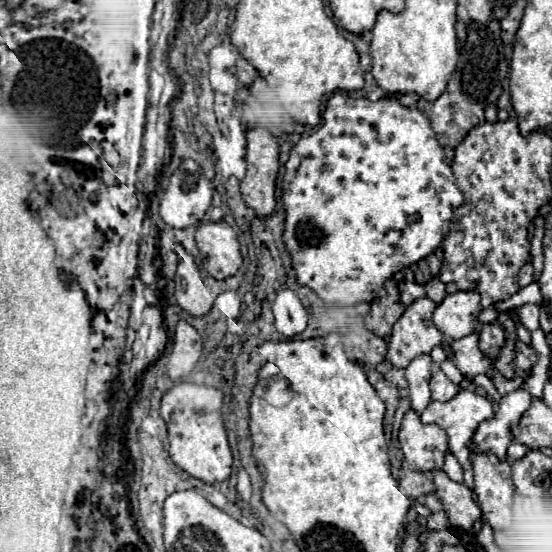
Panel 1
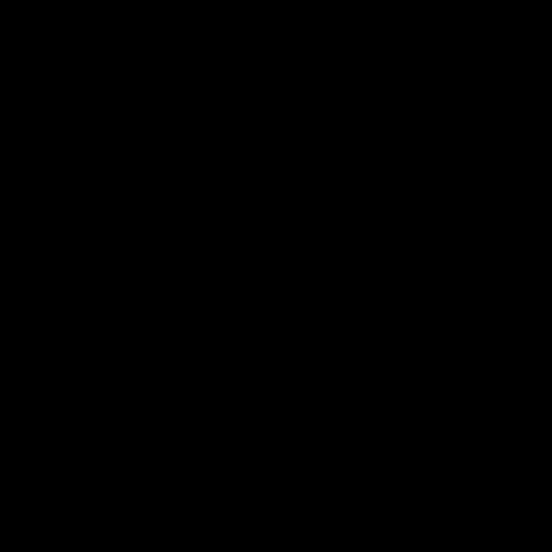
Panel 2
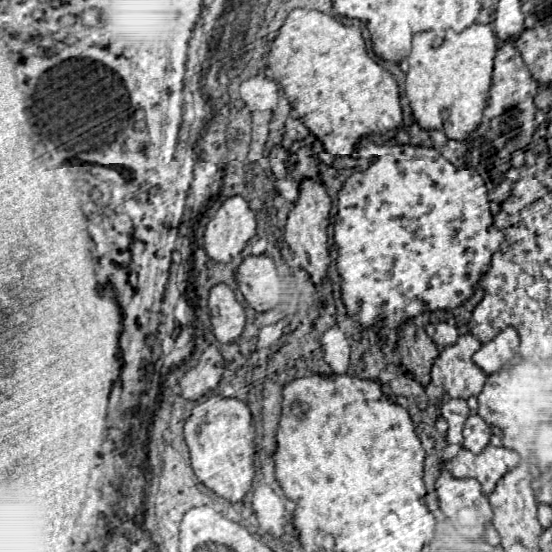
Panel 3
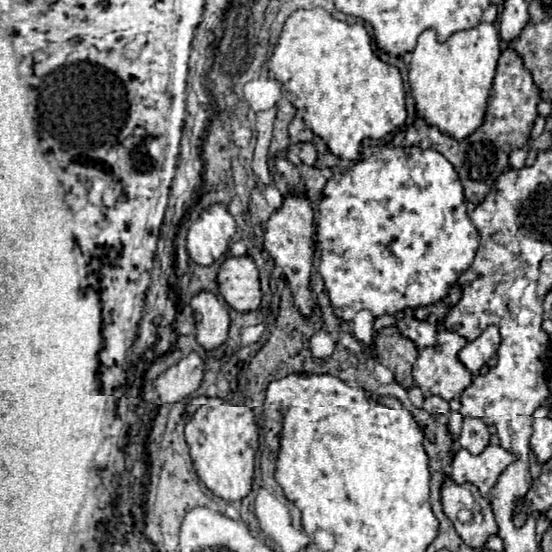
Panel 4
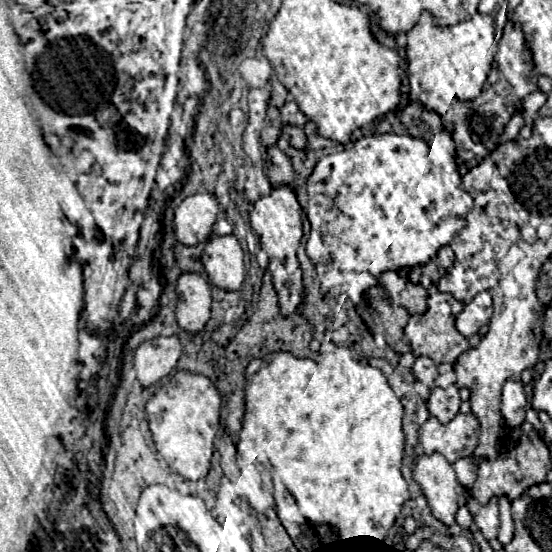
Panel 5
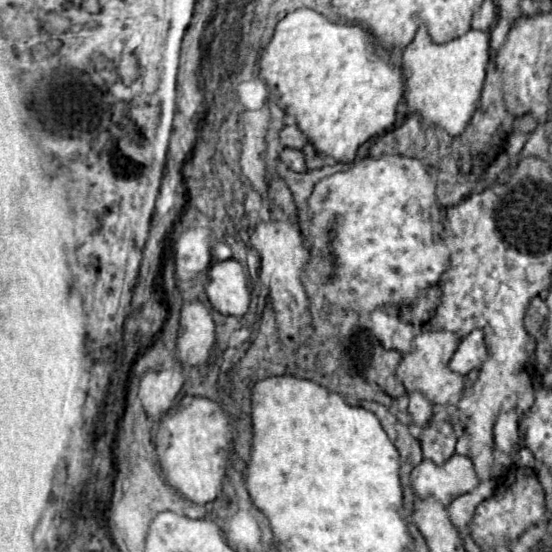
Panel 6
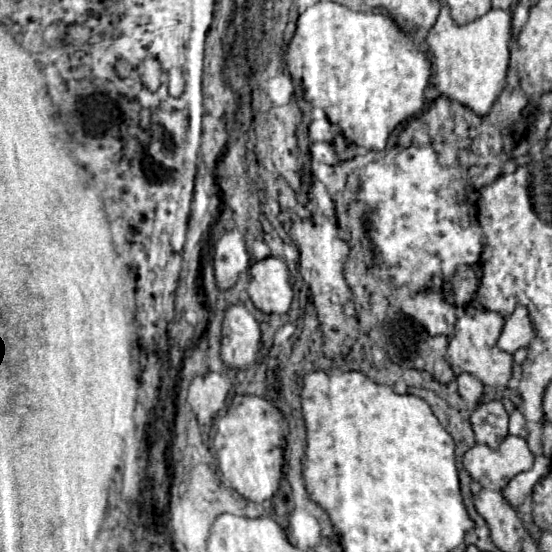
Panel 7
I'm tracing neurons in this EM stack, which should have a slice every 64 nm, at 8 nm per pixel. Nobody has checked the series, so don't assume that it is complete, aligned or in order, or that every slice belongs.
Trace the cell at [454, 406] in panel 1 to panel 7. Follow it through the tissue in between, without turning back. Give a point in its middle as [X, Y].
[495, 470]

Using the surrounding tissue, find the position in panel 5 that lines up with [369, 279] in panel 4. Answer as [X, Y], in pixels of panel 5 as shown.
[352, 264]

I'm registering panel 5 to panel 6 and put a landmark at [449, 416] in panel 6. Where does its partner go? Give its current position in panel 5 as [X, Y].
[456, 375]

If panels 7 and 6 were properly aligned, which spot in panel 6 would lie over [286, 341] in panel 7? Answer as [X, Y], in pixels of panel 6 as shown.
[241, 345]

